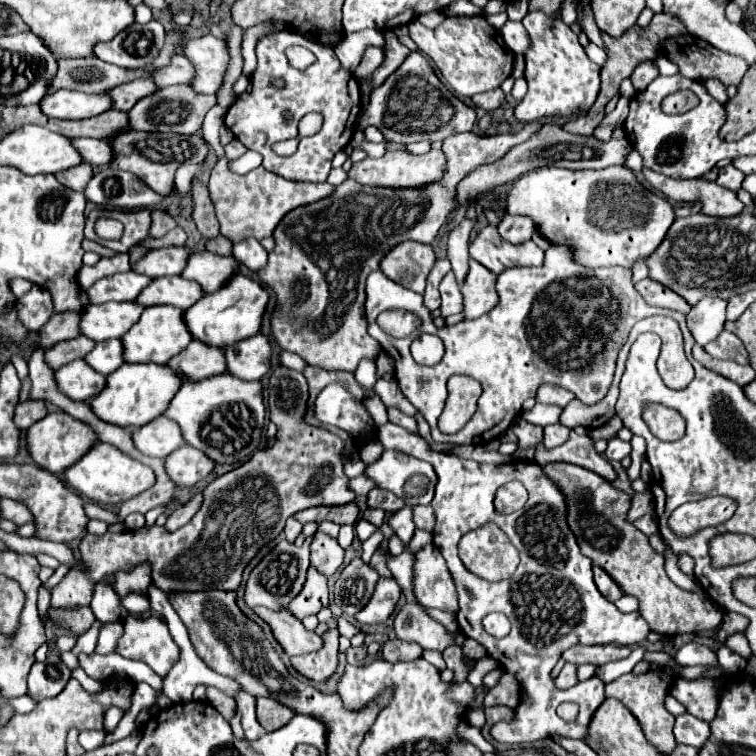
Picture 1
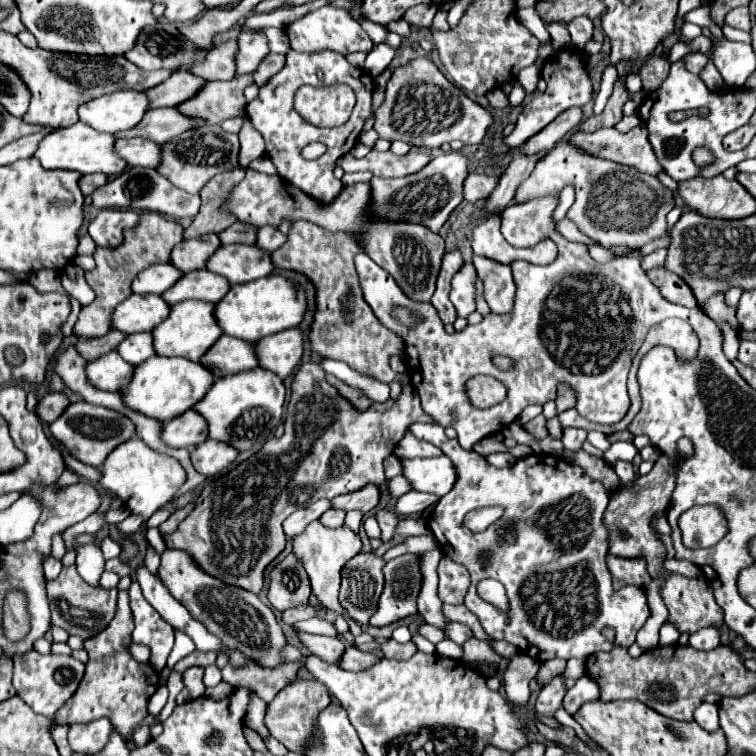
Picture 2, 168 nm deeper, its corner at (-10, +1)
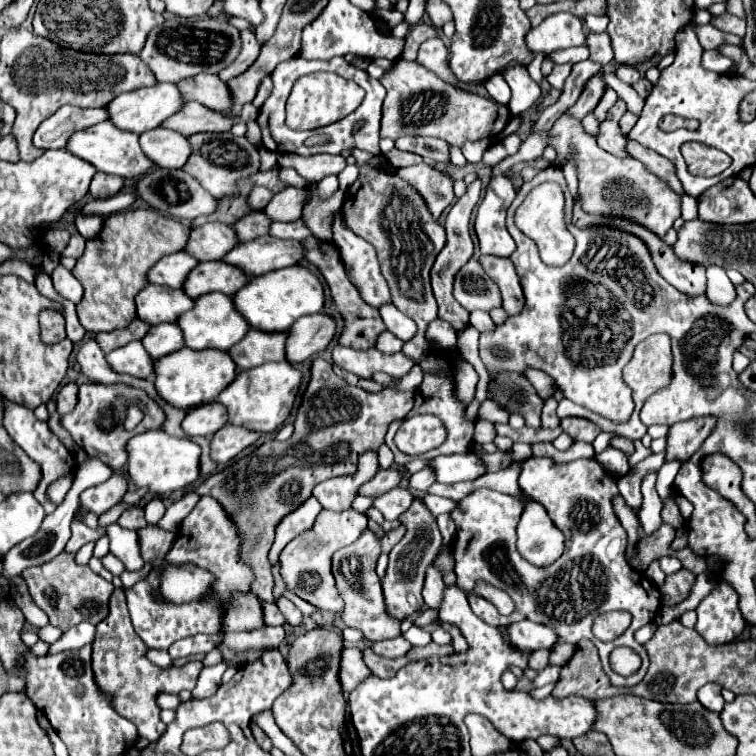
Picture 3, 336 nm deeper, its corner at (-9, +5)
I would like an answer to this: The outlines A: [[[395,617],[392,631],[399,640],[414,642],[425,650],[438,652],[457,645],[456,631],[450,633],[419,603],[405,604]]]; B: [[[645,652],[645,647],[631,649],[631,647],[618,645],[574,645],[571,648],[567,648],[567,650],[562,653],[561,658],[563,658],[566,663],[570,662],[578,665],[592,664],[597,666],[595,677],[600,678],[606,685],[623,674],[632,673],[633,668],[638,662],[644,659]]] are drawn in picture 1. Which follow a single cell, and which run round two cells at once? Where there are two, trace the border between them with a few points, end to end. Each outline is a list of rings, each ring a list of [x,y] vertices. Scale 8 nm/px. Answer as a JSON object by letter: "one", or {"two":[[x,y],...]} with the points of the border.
{"A":"one","B":{"two":[[632,649],[625,657],[602,663],[597,667]]}}

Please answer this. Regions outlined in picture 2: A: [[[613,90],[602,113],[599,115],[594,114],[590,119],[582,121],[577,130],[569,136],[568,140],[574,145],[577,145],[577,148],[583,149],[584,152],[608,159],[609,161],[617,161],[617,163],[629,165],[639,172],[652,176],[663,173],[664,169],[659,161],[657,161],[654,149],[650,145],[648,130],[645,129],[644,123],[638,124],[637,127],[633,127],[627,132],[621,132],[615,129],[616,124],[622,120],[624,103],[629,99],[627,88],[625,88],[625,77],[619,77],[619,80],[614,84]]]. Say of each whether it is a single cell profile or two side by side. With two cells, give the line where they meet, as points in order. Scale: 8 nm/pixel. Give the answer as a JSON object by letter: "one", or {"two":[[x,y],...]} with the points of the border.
{"A":{"two":[[614,128],[599,128],[592,132],[577,130]]}}

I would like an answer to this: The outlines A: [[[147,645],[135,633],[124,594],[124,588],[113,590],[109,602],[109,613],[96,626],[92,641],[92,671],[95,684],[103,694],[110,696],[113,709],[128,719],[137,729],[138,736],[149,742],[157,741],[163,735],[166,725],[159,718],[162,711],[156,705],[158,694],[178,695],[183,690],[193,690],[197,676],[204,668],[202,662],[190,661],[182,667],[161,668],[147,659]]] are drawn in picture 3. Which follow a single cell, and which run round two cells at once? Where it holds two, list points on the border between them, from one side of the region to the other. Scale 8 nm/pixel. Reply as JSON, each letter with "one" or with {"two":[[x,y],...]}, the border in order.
{"A":"one"}

